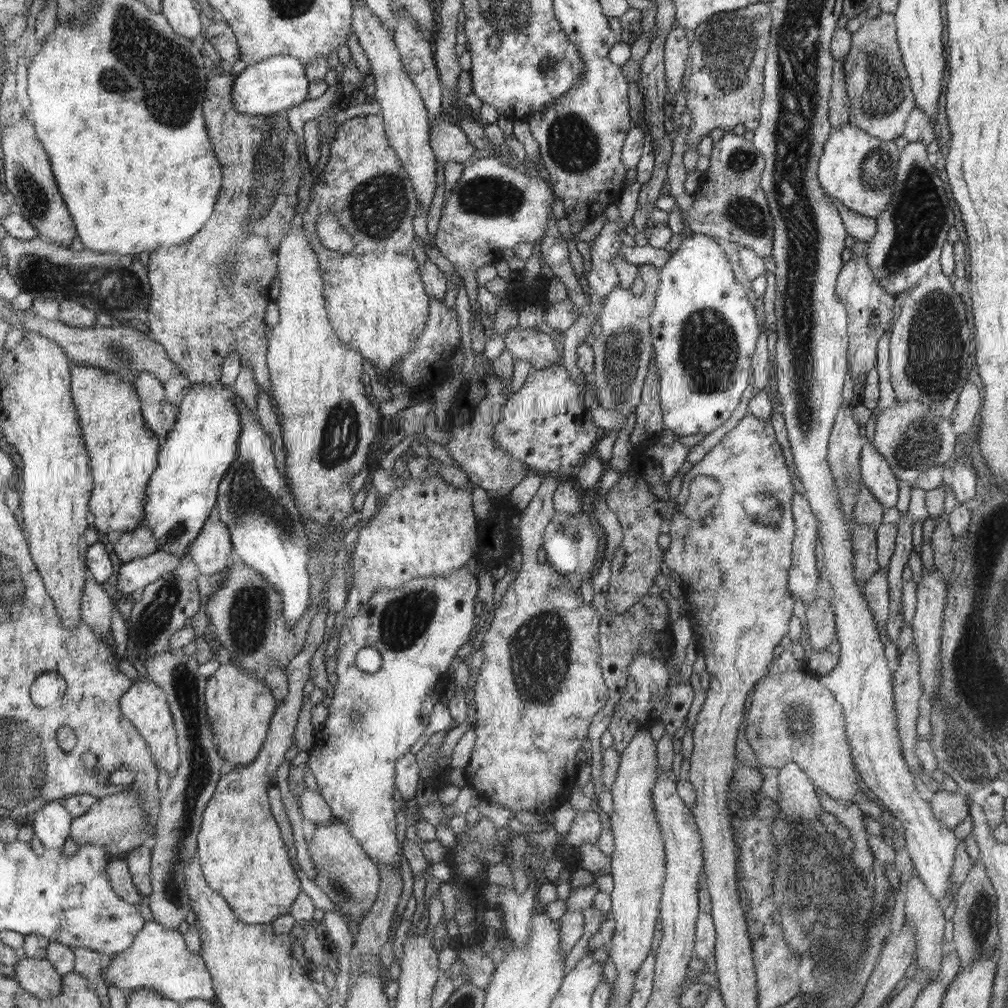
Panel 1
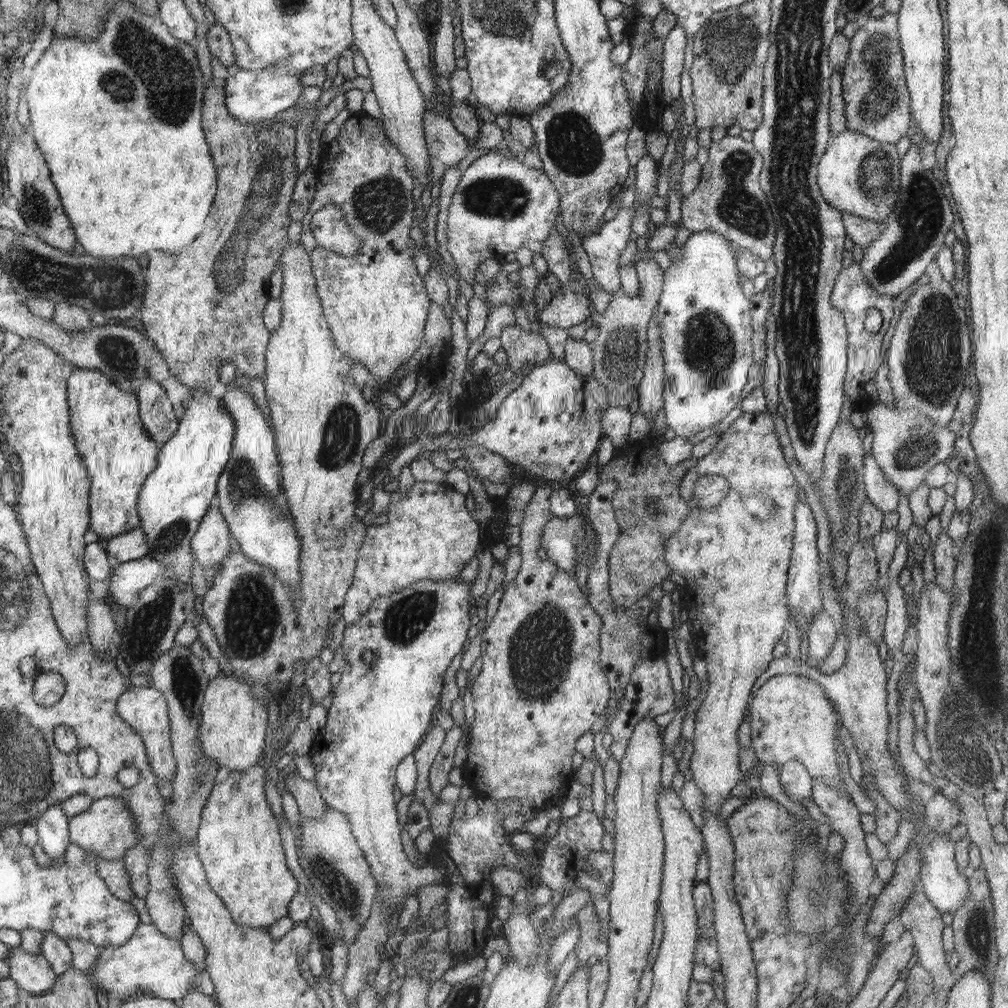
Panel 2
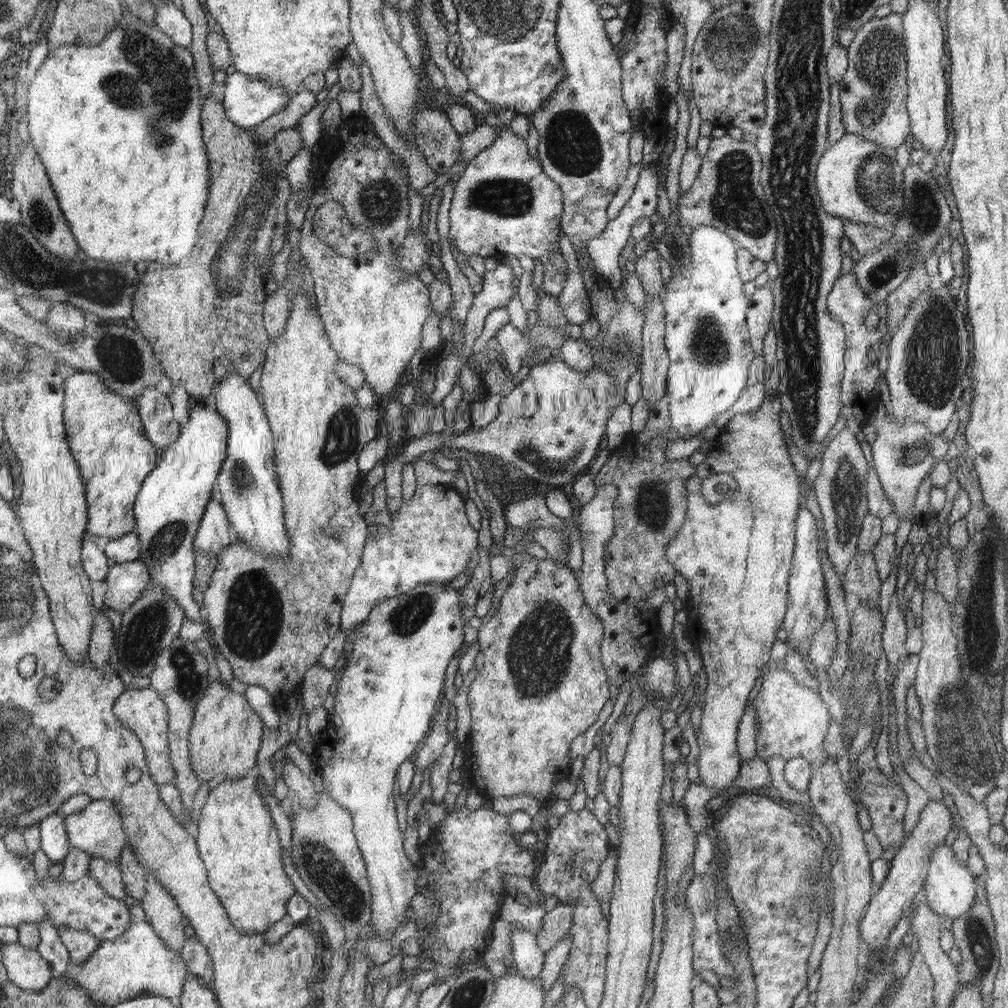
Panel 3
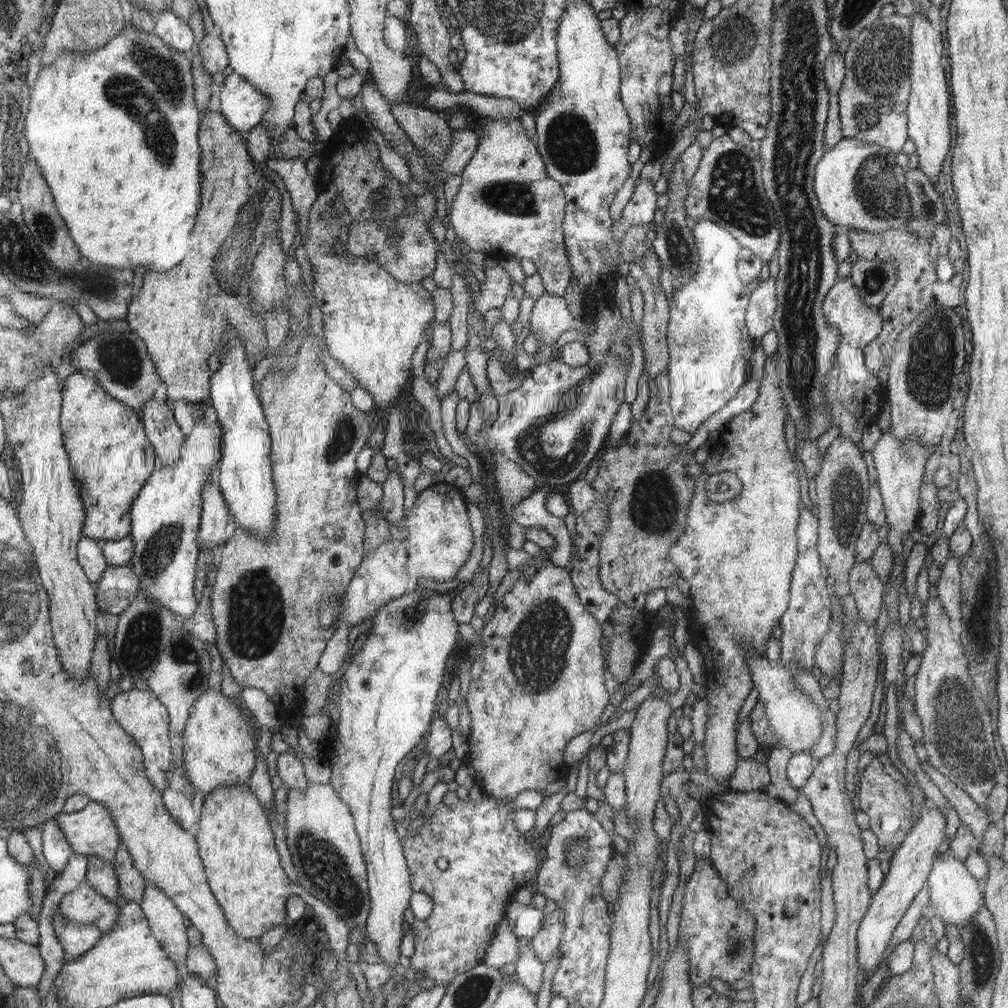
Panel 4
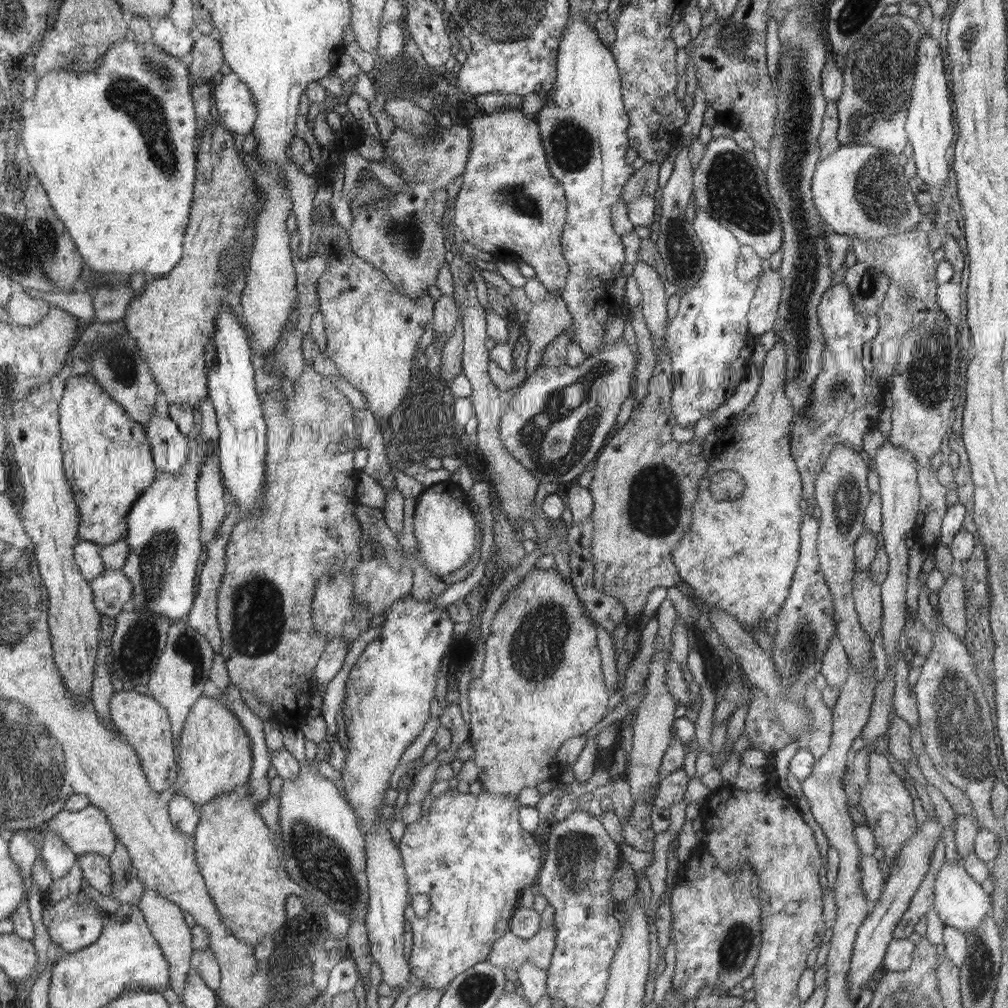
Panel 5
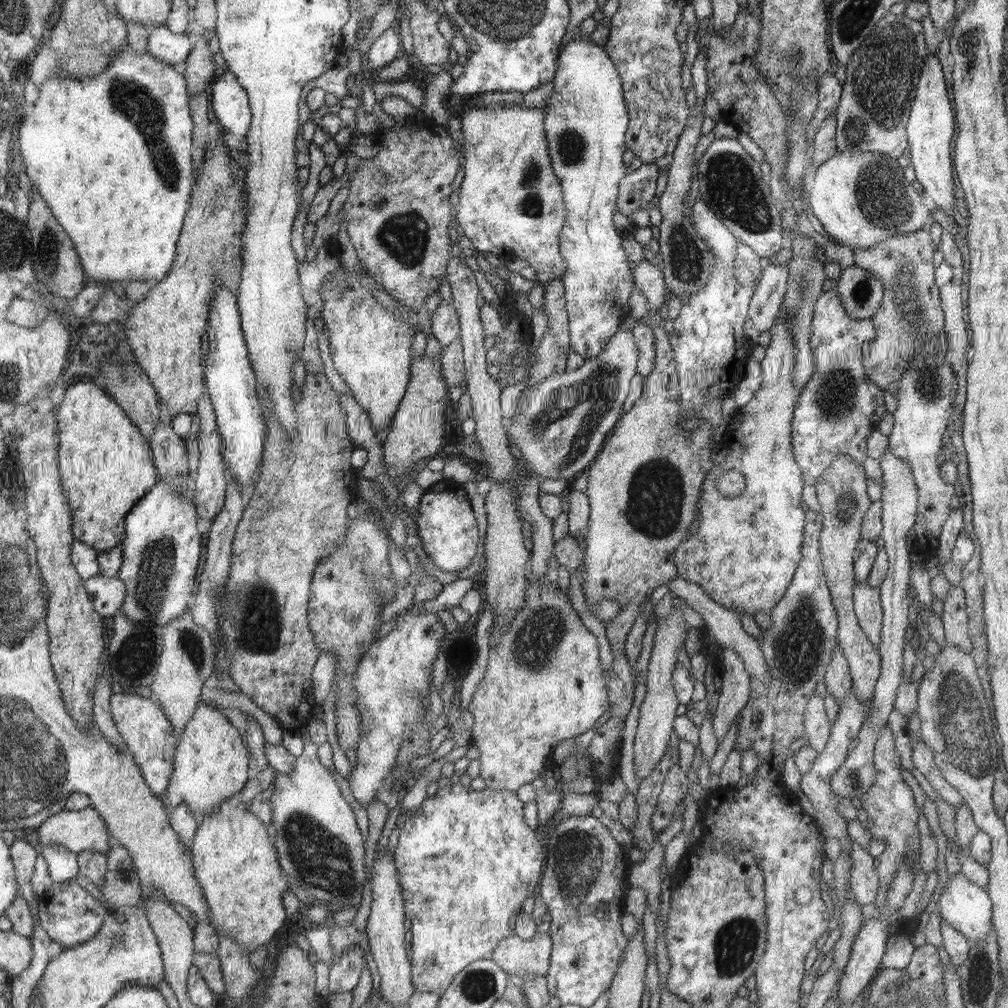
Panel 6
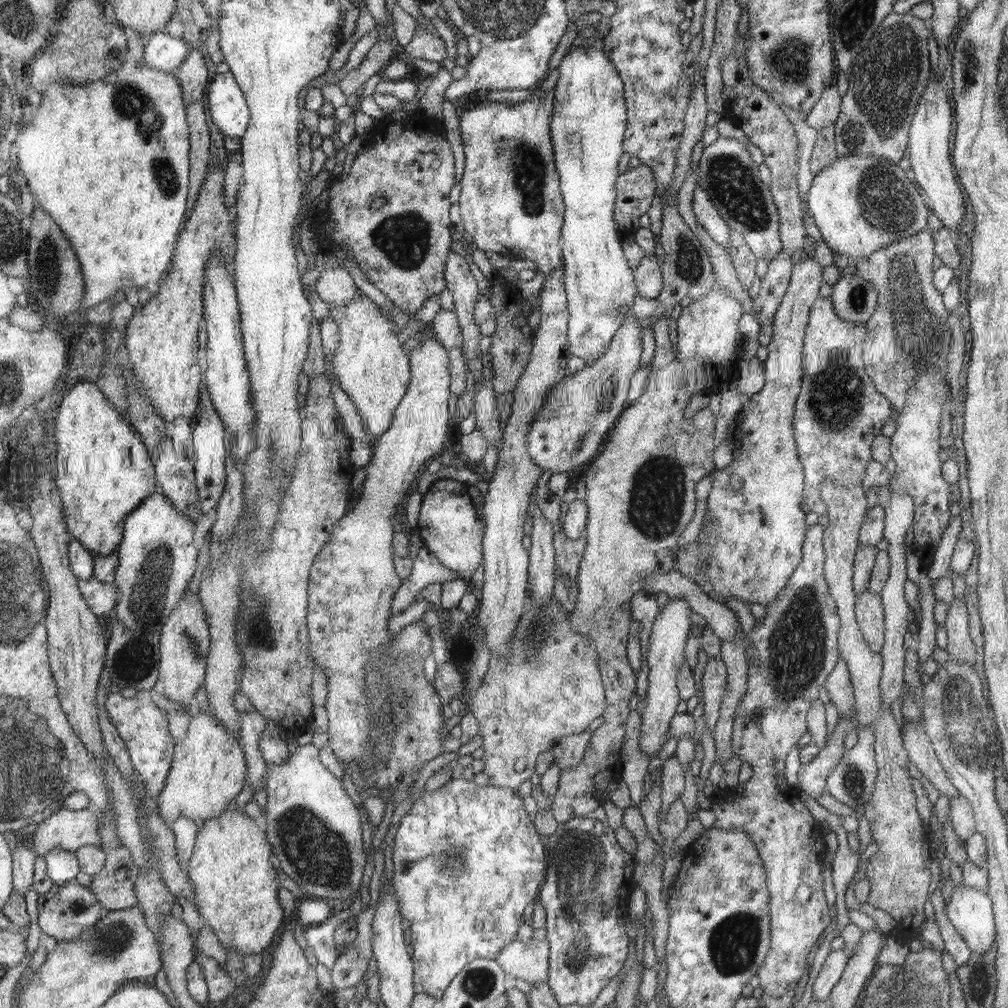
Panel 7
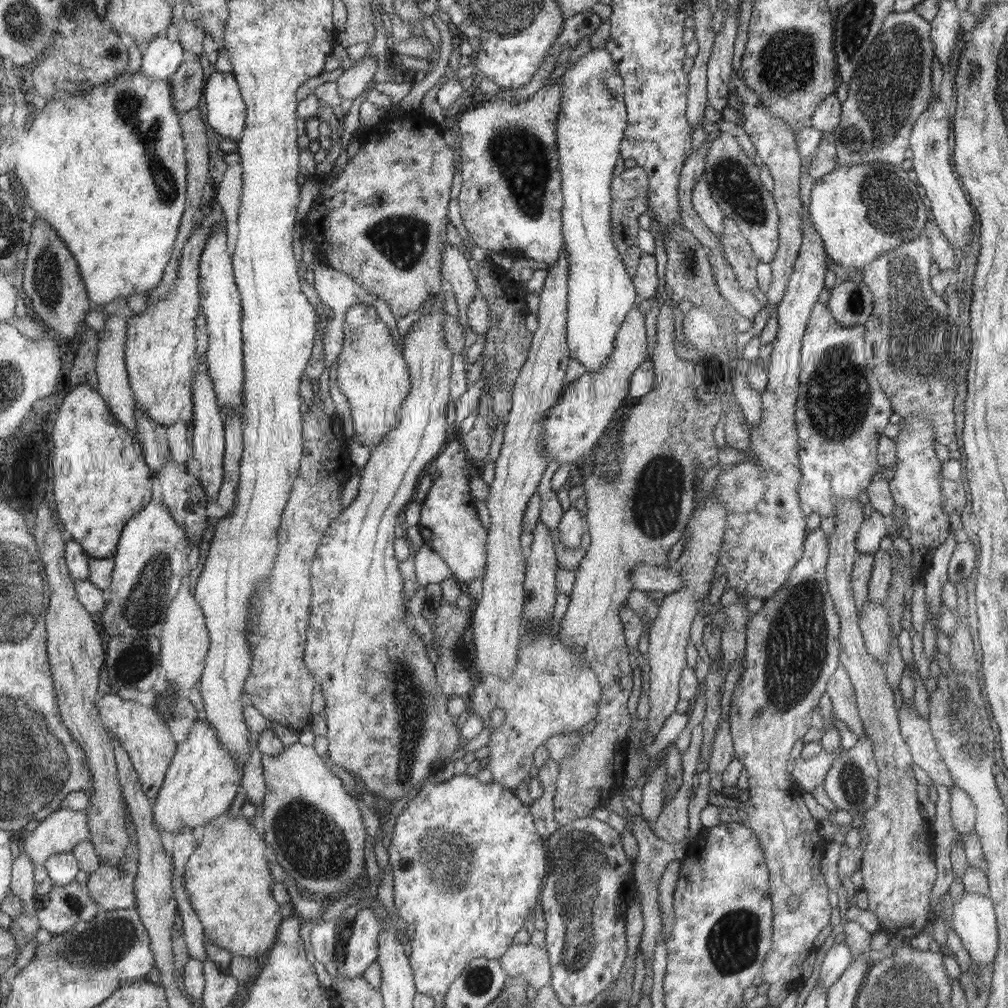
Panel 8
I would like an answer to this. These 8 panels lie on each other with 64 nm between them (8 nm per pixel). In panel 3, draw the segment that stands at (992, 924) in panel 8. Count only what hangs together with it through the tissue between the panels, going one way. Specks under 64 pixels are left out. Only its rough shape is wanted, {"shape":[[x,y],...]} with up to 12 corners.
{"shape":[[946,843],[923,886],[932,911],[952,920],[972,909],[976,880]]}

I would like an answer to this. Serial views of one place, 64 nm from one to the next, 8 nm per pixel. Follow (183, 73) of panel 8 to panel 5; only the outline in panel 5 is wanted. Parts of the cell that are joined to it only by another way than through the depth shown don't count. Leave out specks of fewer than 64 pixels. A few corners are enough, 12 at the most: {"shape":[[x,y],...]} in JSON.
{"shape":[[202,35],[188,68],[194,79],[212,79],[224,61],[220,41]]}

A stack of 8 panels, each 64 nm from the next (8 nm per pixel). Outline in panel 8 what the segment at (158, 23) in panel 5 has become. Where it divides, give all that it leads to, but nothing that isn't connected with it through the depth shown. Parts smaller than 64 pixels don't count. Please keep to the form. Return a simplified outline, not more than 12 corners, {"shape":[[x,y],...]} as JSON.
{"shape":[[158,35],[142,51],[140,73],[170,79],[188,56],[179,41]]}

